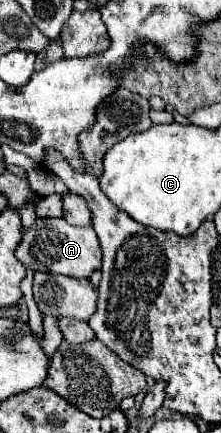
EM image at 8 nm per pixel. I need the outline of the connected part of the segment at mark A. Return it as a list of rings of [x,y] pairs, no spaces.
[[[36,219],[34,225],[22,233],[16,257],[32,271],[60,273],[74,279],[88,279],[102,265],[102,249],[94,229],[72,227],[64,219]]]

